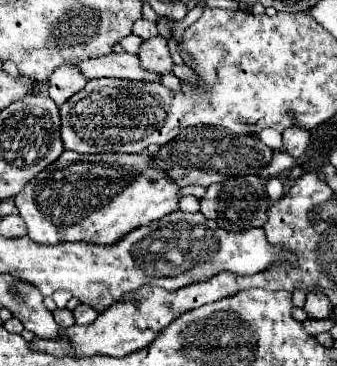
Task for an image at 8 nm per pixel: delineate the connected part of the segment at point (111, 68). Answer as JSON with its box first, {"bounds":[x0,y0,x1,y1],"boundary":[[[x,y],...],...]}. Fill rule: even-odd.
{"bounds":[77,53,159,81],"boundary":[[[109,53],[91,61],[81,61],[77,63],[77,67],[87,79],[119,77],[119,79],[133,79],[133,81],[159,81],[159,75],[141,69],[139,59],[129,53]]]}

